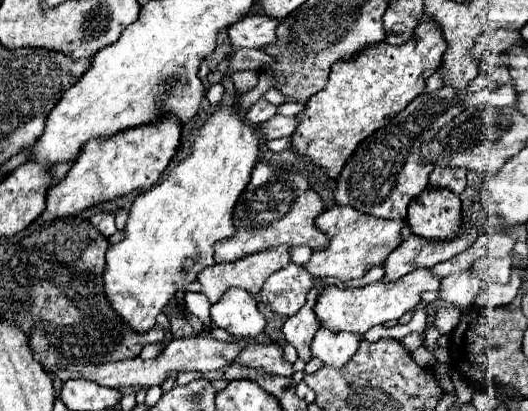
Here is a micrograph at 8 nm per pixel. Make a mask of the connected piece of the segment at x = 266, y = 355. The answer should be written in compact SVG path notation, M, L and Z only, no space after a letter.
M269 343L269 345L249 345L243 349L243 353L239 353L239 357L235 359L239 365L247 365L247 367L261 367L267 373L273 375L293 375L293 365L289 361L285 361L283 357L283 347L279 343Z

